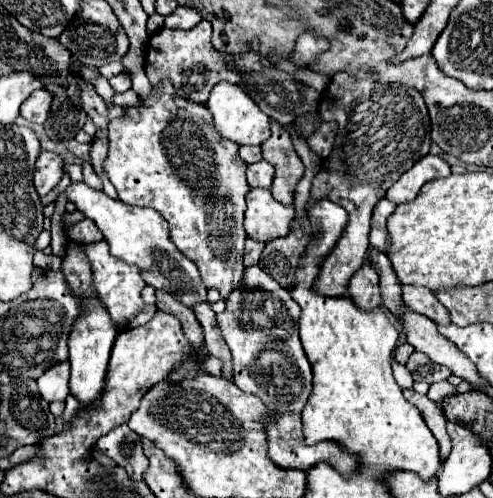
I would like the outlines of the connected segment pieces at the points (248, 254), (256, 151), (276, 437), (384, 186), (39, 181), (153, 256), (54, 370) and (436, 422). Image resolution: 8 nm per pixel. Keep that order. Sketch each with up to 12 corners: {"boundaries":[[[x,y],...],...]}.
{"boundaries":[[[248,238],[244,264],[258,264],[264,244]],[[240,146],[240,158],[246,164],[260,162],[260,146]],[[300,414],[268,426],[268,456],[282,468],[308,472],[330,460],[352,474],[356,458],[336,442],[306,446]],[[334,74],[310,200],[348,212],[314,290],[344,296],[376,202],[430,150],[422,94]],[[42,150],[34,188],[46,196],[62,178],[62,158]],[[84,182],[64,192],[92,218],[110,254],[156,290],[206,302],[206,286],[152,208]],[[58,362],[36,380],[48,402],[70,394],[70,364]],[[404,388],[404,398],[420,410],[440,444],[444,460],[450,450],[446,418],[436,402]]]}

